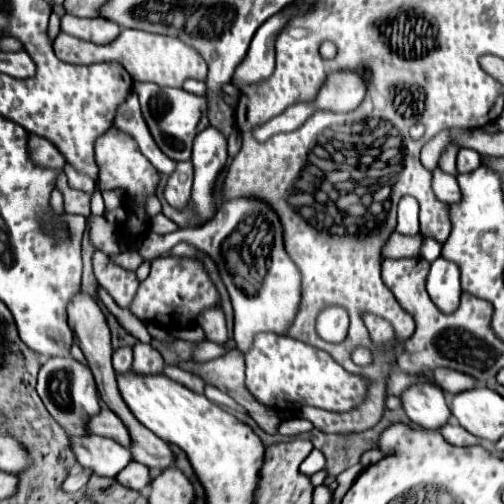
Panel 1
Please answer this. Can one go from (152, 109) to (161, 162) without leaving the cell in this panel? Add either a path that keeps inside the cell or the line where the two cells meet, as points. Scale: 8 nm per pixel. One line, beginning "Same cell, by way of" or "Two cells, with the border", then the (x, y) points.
Two cells, with the border (132, 92), (138, 95), (143, 117), (157, 147), (169, 159), (177, 162)

